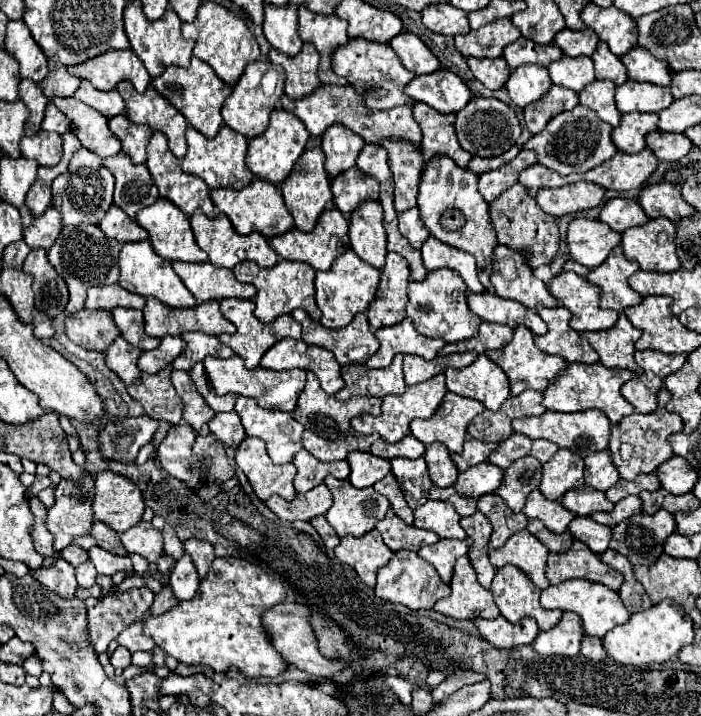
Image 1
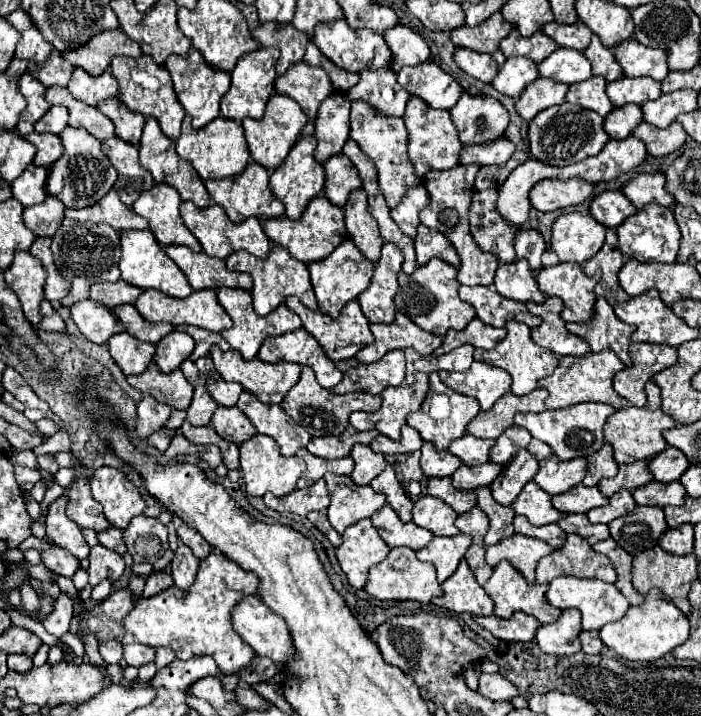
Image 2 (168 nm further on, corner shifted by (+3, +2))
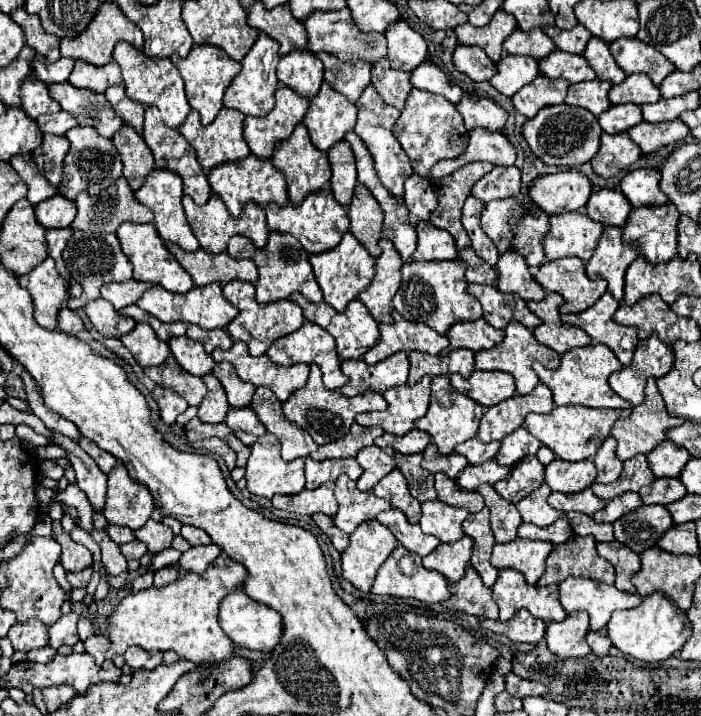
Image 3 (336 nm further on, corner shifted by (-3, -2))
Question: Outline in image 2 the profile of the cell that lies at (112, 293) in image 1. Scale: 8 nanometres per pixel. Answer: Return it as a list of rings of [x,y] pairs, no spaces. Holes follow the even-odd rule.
[[[118,279],[116,283],[96,283],[90,289],[90,299],[106,305],[108,309],[116,307],[116,305],[124,305],[124,303],[134,303],[136,297],[142,293],[140,287],[134,287],[122,279]]]

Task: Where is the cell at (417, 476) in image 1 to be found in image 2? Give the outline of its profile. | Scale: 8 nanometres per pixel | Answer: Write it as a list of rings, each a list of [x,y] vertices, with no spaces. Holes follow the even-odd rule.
[[[412,451],[412,453],[402,453],[402,455],[386,455],[386,461],[394,467],[396,475],[398,475],[398,481],[404,489],[404,493],[412,499],[412,501],[418,501],[426,495],[426,483],[428,483],[428,477],[424,475],[424,471],[420,469],[420,451]],[[412,483],[418,483],[420,485],[420,491],[418,493],[412,493],[410,485]]]

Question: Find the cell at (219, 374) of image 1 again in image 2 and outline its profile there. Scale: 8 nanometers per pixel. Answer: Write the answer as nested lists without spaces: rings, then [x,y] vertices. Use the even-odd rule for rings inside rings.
[[[214,345],[210,349],[210,357],[218,369],[218,373],[222,375],[222,379],[226,381],[236,381],[240,383],[244,389],[252,391],[262,403],[280,403],[284,399],[284,395],[296,385],[298,377],[300,377],[300,365],[298,363],[288,363],[288,361],[278,361],[278,363],[264,363],[258,357],[246,361],[242,359],[242,355],[236,349],[230,351],[222,351],[218,345]]]

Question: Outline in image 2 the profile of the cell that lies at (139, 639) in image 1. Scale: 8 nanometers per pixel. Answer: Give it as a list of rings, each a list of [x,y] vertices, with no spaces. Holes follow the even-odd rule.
[[[130,633],[124,635],[122,647],[124,647],[124,661],[132,667],[142,667],[142,665],[154,661],[154,649],[134,643],[134,637],[130,637]]]

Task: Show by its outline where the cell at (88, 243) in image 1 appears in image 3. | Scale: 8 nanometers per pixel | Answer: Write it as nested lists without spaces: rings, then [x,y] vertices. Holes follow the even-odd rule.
[[[74,231],[64,253],[64,263],[68,265],[68,271],[72,273],[72,277],[76,277],[76,281],[80,281],[82,285],[82,295],[76,299],[68,299],[66,307],[68,309],[80,309],[84,305],[88,305],[90,301],[100,297],[100,287],[112,281],[128,281],[132,279],[132,265],[128,261],[128,257],[122,253],[120,241],[114,233],[92,233],[92,231]]]

